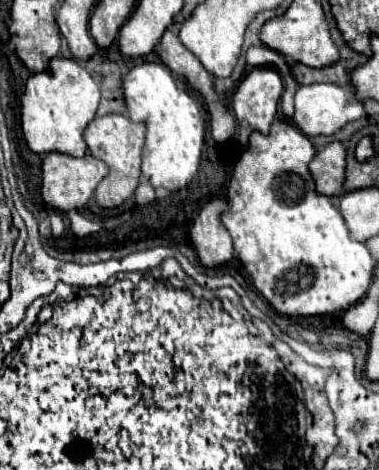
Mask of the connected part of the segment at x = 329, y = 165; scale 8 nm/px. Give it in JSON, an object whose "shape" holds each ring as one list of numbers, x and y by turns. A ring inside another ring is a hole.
{"shape":[[342,142,328,144,310,162,316,192,330,198,340,196,344,184,344,170,346,170,346,148,342,146]]}

